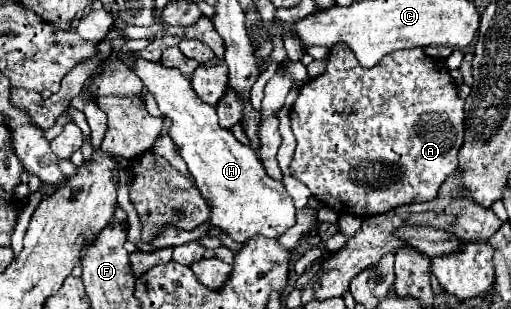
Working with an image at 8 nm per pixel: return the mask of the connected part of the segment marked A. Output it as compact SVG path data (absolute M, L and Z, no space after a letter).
M334 47L334 49L330 49L326 71L302 85L302 89L298 93L298 99L296 99L296 103L290 111L292 133L296 137L296 151L294 151L294 157L292 157L290 171L298 181L302 181L310 189L310 193L322 205L334 209L340 215L342 213L354 213L358 217L366 217L366 215L386 213L386 211L402 207L402 205L418 205L418 203L430 201L430 199L436 197L436 193L440 189L440 183L444 183L444 179L450 173L454 173L456 167L458 167L456 155L458 155L458 149L462 147L462 141L464 141L464 101L460 101L456 93L458 93L456 83L450 77L450 71L444 65L444 61L428 57L422 49L392 51L390 55L380 59L380 63L376 63L374 67L364 69L364 67L358 65L358 61L354 59L354 55L348 47Z

